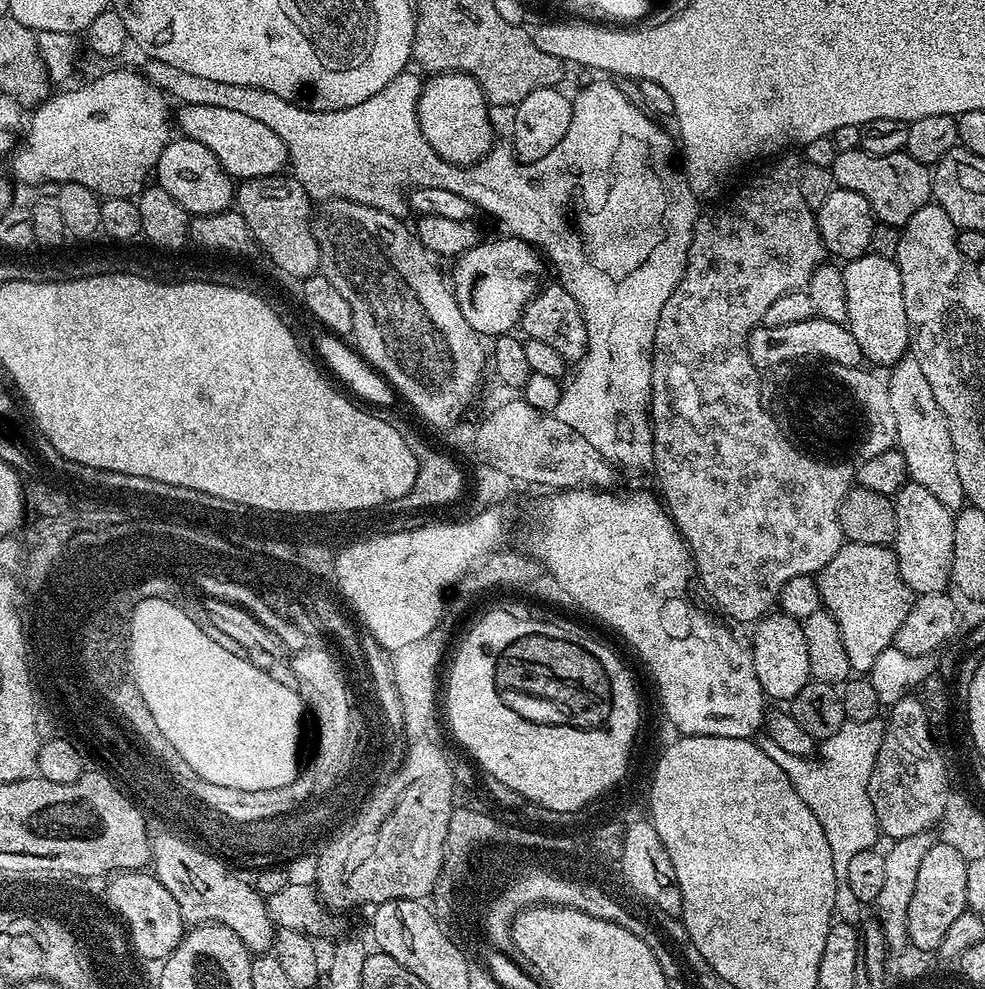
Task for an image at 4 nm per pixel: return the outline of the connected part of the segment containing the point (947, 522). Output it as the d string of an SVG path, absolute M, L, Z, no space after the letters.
M903 484L894 497L896 506L896 543L898 570L906 586L916 596L944 592L952 579L954 558L954 512L942 506L926 486Z

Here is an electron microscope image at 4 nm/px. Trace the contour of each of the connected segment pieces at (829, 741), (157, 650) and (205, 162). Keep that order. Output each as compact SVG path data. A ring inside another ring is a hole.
M880 718L857 724L846 722L833 736L827 737L821 743L824 745L819 745L815 758L786 754L782 746L776 745L770 739L765 739L762 744L764 753L774 758L778 766L782 766L786 778L790 778L794 790L798 790L802 802L806 802L806 806L814 810L814 818L818 818L826 834L826 842L830 842L834 870L840 878L846 874L850 858L867 848L876 848L876 839L881 839L882 836L876 822L874 806L870 802L868 787L878 750L884 741L884 726L885 721Z
M150 602L148 608L136 611L136 628L132 628L132 632L138 634L136 645L143 659L147 661L146 667L140 674L140 684L144 688L146 706L152 711L154 718L160 720L162 734L168 736L171 744L176 744L179 752L184 752L188 764L192 764L192 768L196 768L196 772L208 776L208 781L215 782L215 784L232 784L234 790L252 792L278 790L280 788L283 790L291 789L288 787L296 780L296 747L300 744L300 715L306 712L301 693L285 690L282 687L282 682L269 679L269 676L261 674L257 668L249 667L249 664L243 664L242 658L234 658L227 654L204 656L203 650L205 651L209 647L206 642L206 634L195 632L191 629L190 620L186 618L186 615L175 612L173 608L166 608L164 604Z
M173 139L162 150L154 169L155 183L192 216L209 216L229 211L234 200L234 180L202 142Z

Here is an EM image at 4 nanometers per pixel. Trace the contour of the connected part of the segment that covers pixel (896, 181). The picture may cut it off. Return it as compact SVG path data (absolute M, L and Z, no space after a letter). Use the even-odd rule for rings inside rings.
M860 148L837 152L830 171L835 187L862 194L862 198L870 202L872 214L881 224L903 226L932 200L932 172L929 165L920 164L907 151L889 156L866 154Z

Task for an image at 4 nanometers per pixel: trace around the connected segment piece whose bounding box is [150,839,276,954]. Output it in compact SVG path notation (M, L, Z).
M159 839L150 844L150 864L154 869L154 874L162 882L162 886L166 886L166 890L170 890L170 894L174 894L174 900L178 902L185 921L211 922L226 926L230 930L234 930L238 938L241 938L243 944L254 954L267 953L273 947L276 932L265 897L261 896L251 883L246 884L240 881L227 868L229 865L220 856L197 852L192 857L191 849L177 848L170 839Z

